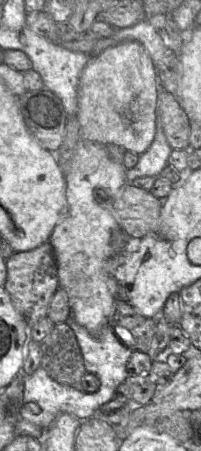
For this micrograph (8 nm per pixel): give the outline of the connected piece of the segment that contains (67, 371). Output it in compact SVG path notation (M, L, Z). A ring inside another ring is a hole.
M55 323L40 346L40 367L56 382L81 390L81 379L87 371L77 338L69 323Z

